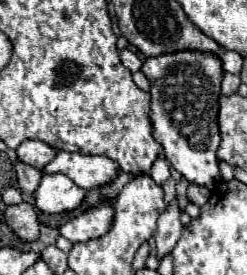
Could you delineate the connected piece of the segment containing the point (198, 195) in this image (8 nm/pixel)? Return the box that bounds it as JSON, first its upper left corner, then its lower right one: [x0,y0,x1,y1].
[188,185,210,207]

